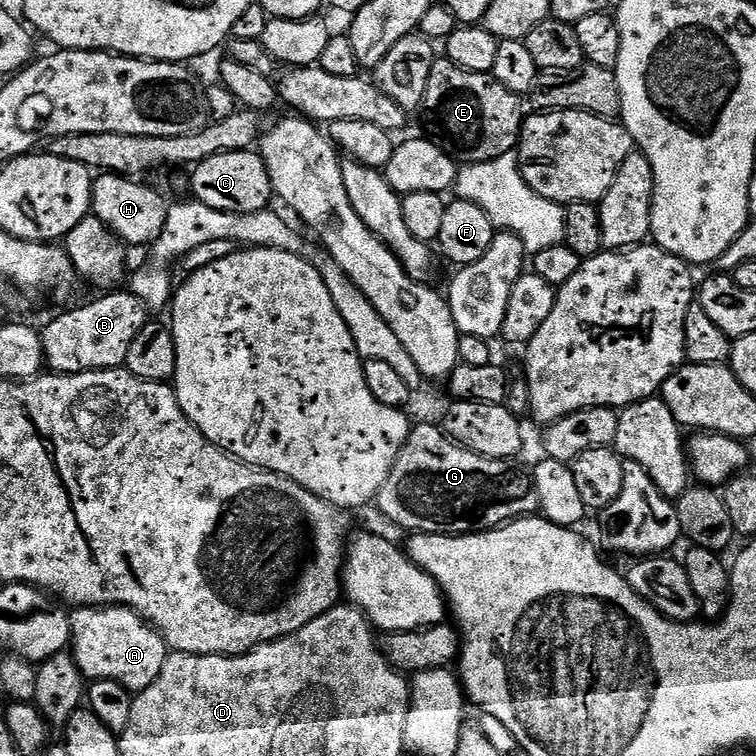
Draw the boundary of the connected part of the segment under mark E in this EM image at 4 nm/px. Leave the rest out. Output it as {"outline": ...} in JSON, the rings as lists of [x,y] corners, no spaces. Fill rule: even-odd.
{"outline":[[[438,58],[430,70],[430,82],[426,82],[426,98],[422,109],[424,124],[429,132],[427,135],[461,165],[494,162],[494,158],[502,158],[502,154],[517,151],[526,119],[524,104],[520,100],[523,100],[521,93],[510,91],[489,73],[462,70],[454,61]]]}

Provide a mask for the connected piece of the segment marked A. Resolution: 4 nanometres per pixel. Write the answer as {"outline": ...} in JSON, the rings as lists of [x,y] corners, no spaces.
{"outline":[[[109,606],[106,608],[78,608],[69,615],[69,630],[71,632],[70,651],[76,659],[78,670],[85,681],[113,680],[133,694],[149,688],[162,674],[162,666],[170,654],[170,649],[164,643],[163,636],[130,608]]]}

